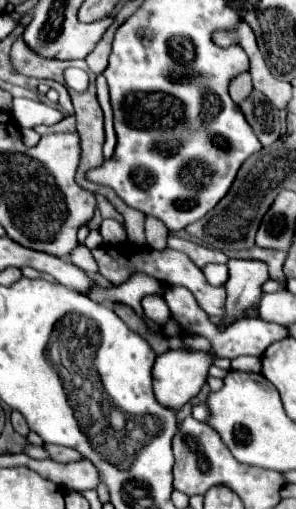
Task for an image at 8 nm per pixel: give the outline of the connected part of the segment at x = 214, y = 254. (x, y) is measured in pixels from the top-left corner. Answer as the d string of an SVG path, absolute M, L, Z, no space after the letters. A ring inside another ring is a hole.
M191 242L191 258L193 258L193 262L195 262L199 268L203 268L203 266L209 264L209 262L221 262L221 264L227 262L227 256L225 256L221 250L205 248L205 246L193 244L193 242Z

